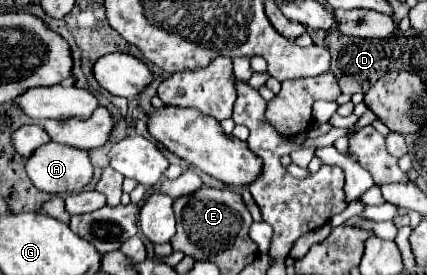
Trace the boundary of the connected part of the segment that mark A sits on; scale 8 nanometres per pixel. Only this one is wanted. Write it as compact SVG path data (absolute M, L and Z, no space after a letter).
M48 142L38 148L28 160L26 160L26 174L32 180L32 184L48 194L64 194L64 192L80 192L90 180L92 180L92 164L86 150L62 146L58 142Z

